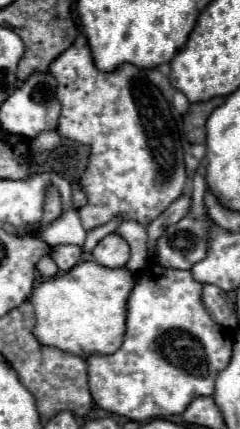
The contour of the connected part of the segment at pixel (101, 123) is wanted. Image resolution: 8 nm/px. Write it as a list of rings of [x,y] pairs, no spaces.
[[[87,43],[71,45],[49,65],[47,71],[57,81],[55,93],[61,103],[61,115],[57,123],[59,135],[91,147],[89,167],[83,175],[87,205],[79,209],[83,227],[87,231],[95,229],[111,221],[115,215],[123,215],[123,219],[135,219],[143,225],[149,225],[183,193],[185,187],[181,135],[171,115],[171,105],[167,103],[163,93],[147,79],[145,69],[125,63],[115,71],[99,71],[93,65],[91,49]]]

